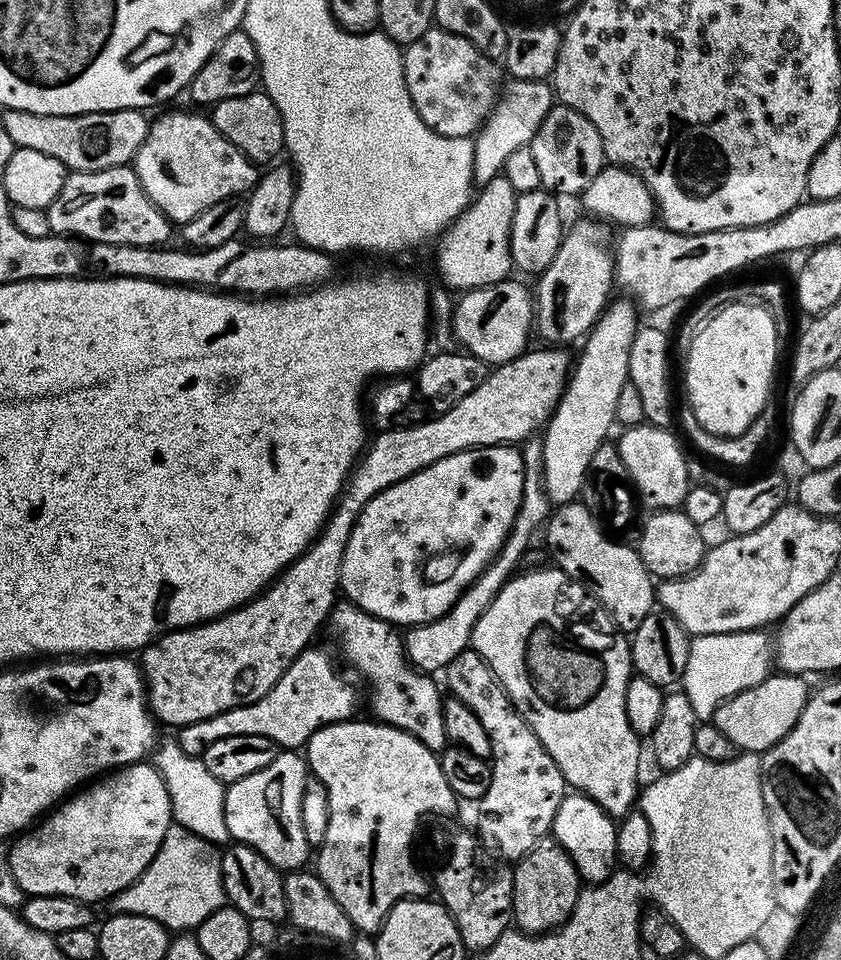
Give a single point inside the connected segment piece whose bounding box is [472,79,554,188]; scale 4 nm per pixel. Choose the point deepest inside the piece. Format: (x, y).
(522, 105)

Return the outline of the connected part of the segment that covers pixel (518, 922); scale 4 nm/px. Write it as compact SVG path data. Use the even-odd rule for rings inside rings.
M551 838L539 840L514 864L512 918L515 927L529 934L543 934L559 928L574 910L581 891L582 881L578 870L559 844Z

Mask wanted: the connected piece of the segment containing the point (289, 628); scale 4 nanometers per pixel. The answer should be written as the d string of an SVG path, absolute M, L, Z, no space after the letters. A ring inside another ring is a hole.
M539 346L525 350L510 362L497 364L489 371L488 377L478 386L478 390L470 390L462 402L458 402L450 410L433 415L433 420L421 419L407 426L393 426L387 430L377 431L352 470L344 491L336 501L335 509L328 518L327 524L320 529L314 543L305 550L292 564L288 565L260 595L205 624L193 624L191 628L169 630L155 642L143 649L142 671L144 687L148 698L148 707L161 725L176 724L183 726L193 724L202 718L210 718L214 714L222 714L234 706L242 706L248 702L258 702L262 694L266 694L286 674L286 670L294 662L296 655L313 643L312 635L327 621L334 603L332 595L338 592L340 567L346 550L346 542L350 542L350 534L356 525L356 519L362 510L379 492L392 484L410 478L418 470L426 466L434 466L442 458L450 454L465 452L471 448L489 448L495 444L519 445L529 438L535 437L552 419L552 414L560 403L560 397L568 383L570 375L570 356L560 346Z

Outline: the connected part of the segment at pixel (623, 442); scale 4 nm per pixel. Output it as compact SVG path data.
M645 422L633 428L624 428L621 433L618 447L635 491L640 491L640 496L649 504L649 509L679 509L688 493L690 479L688 480L688 464L684 461L684 452L680 449L679 442L671 436L671 431Z

